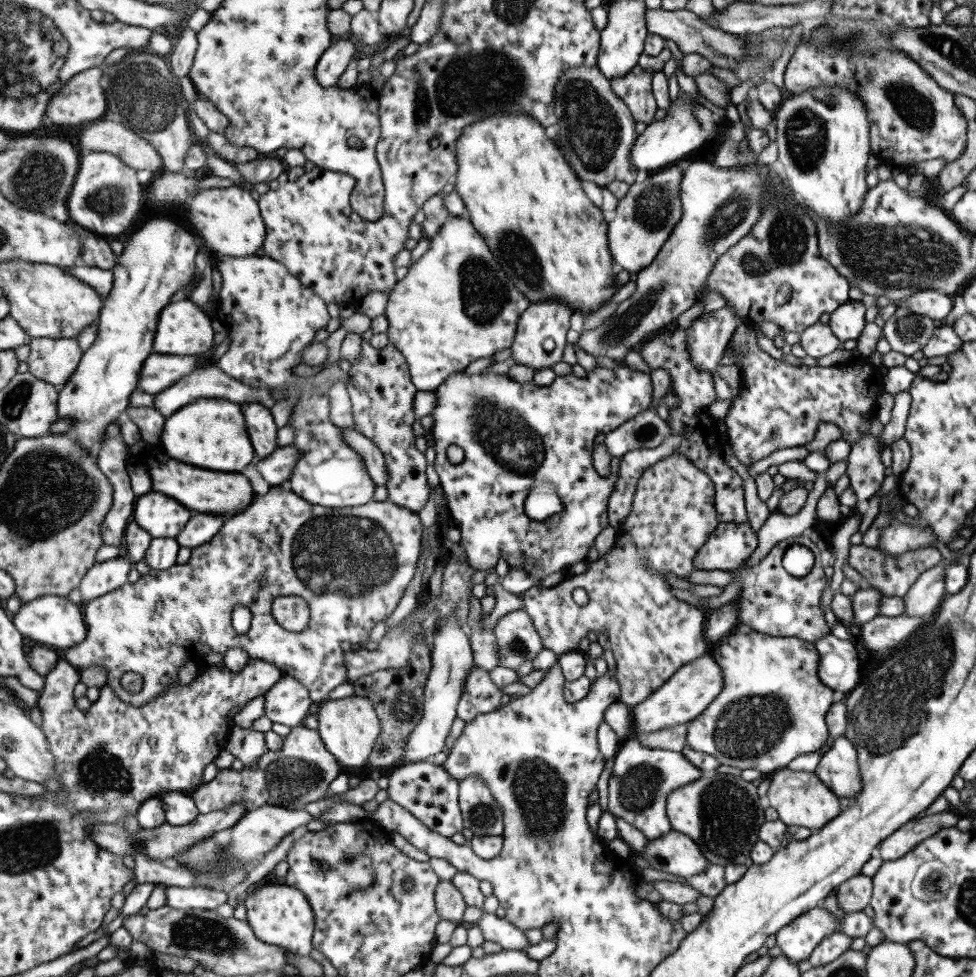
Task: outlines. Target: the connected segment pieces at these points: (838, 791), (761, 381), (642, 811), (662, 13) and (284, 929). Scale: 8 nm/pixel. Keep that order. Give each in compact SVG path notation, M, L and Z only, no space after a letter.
M845 736L831 742L815 767L816 777L844 803L854 800L860 789L857 753Z
M739 323L731 334L729 347L736 350L734 364L742 373L742 387L731 398L727 414L722 418L726 426L725 441L735 458L742 465L752 465L754 462L773 454L781 448L804 446L814 437L818 422L832 422L839 427L842 439L849 445L853 444L861 434L868 434L869 422L874 417L876 398L884 392L884 375L870 364L841 365L821 367L793 366L773 359L763 352L755 342L755 332L750 323Z
M634 738L620 743L611 760L613 763L607 781L606 812L639 830L647 840L659 838L671 831L665 812L667 796L672 790L697 780L702 772L680 752L649 750Z
M649 9L644 12L646 32L659 35L661 38L673 40L683 54L700 54L710 64L721 68L732 68L744 54L740 35L729 34L722 30L710 27L697 15L687 9L663 10Z
M285 882L269 883L252 889L244 902L249 924L255 934L266 943L286 948L293 956L308 956L311 952L314 916L307 902L307 895Z

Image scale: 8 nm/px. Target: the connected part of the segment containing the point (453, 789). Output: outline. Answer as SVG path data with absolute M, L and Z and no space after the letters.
M429 760L392 768L386 791L389 799L407 810L428 830L449 838L463 829L458 808L458 780L447 774L443 767L435 766Z

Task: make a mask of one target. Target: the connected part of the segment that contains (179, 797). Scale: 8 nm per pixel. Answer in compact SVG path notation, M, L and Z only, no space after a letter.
M184 791L161 793L164 802L164 813L171 826L186 826L199 817L198 804L190 794Z

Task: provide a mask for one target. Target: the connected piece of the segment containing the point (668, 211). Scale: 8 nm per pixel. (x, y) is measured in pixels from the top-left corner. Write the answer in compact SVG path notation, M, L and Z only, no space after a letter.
M697 156L679 160L662 170L647 173L631 183L627 194L618 200L613 220L607 224L607 248L611 251L611 262L618 270L639 273L649 266L671 230L681 217L679 191L683 171Z

